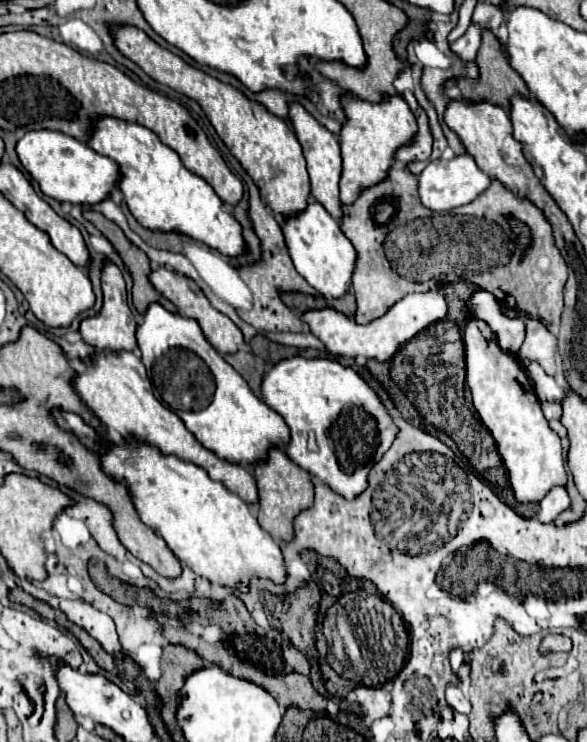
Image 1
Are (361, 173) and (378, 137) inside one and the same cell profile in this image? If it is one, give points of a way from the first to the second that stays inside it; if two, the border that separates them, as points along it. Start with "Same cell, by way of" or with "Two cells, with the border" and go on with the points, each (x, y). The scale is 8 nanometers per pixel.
Same cell, by way of (377, 157)

